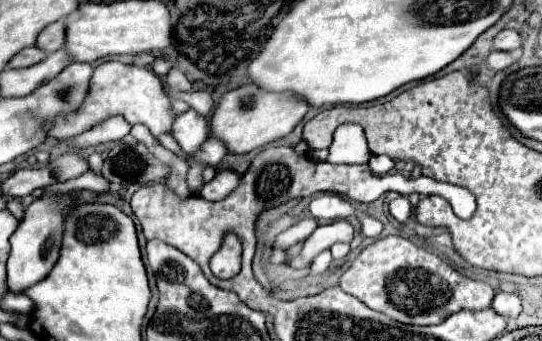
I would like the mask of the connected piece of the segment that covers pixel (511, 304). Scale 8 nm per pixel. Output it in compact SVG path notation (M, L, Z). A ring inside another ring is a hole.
M497 292L493 300L493 308L497 310L497 314L505 318L515 318L521 314L521 298L513 292Z

